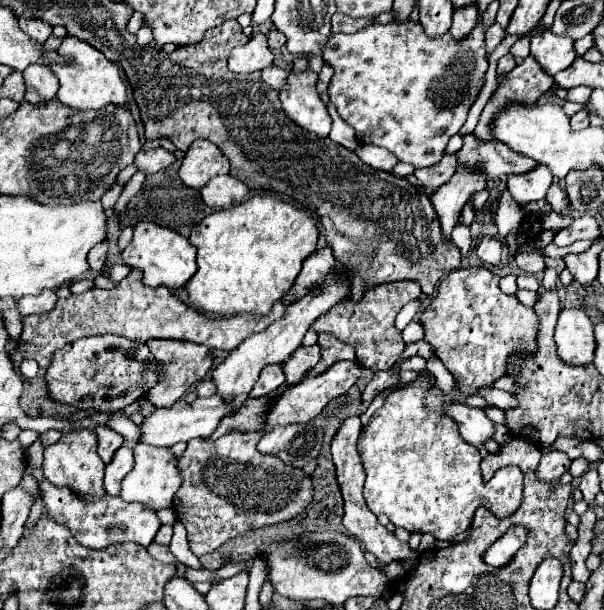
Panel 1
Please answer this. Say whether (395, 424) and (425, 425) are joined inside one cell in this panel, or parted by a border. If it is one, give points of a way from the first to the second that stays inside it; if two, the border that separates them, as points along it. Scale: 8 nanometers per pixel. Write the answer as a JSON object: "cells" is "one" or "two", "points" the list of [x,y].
{"cells":"one","points":[[402,426]]}

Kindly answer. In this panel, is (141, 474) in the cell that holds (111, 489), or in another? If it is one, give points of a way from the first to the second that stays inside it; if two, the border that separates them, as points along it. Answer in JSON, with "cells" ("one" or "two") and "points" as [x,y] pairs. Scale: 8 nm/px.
{"cells":"two","points":[[119,496],[122,479],[125,479],[128,476],[128,473],[132,471],[135,465],[135,457],[133,454],[133,450]]}

